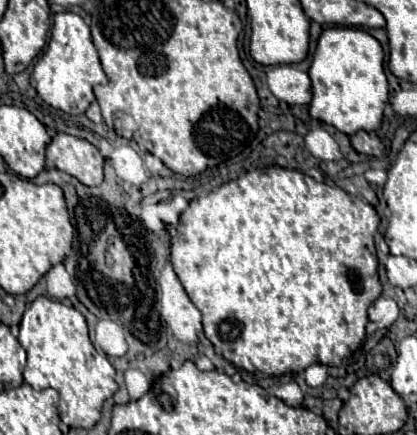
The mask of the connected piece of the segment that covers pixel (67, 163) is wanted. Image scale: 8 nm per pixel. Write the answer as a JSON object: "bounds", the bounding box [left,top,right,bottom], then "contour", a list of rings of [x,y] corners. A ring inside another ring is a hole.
{"bounds":[46,133,104,187],"contour":[[[58,133],[46,147],[46,157],[64,173],[76,177],[88,187],[104,181],[104,157],[86,139]]]}

